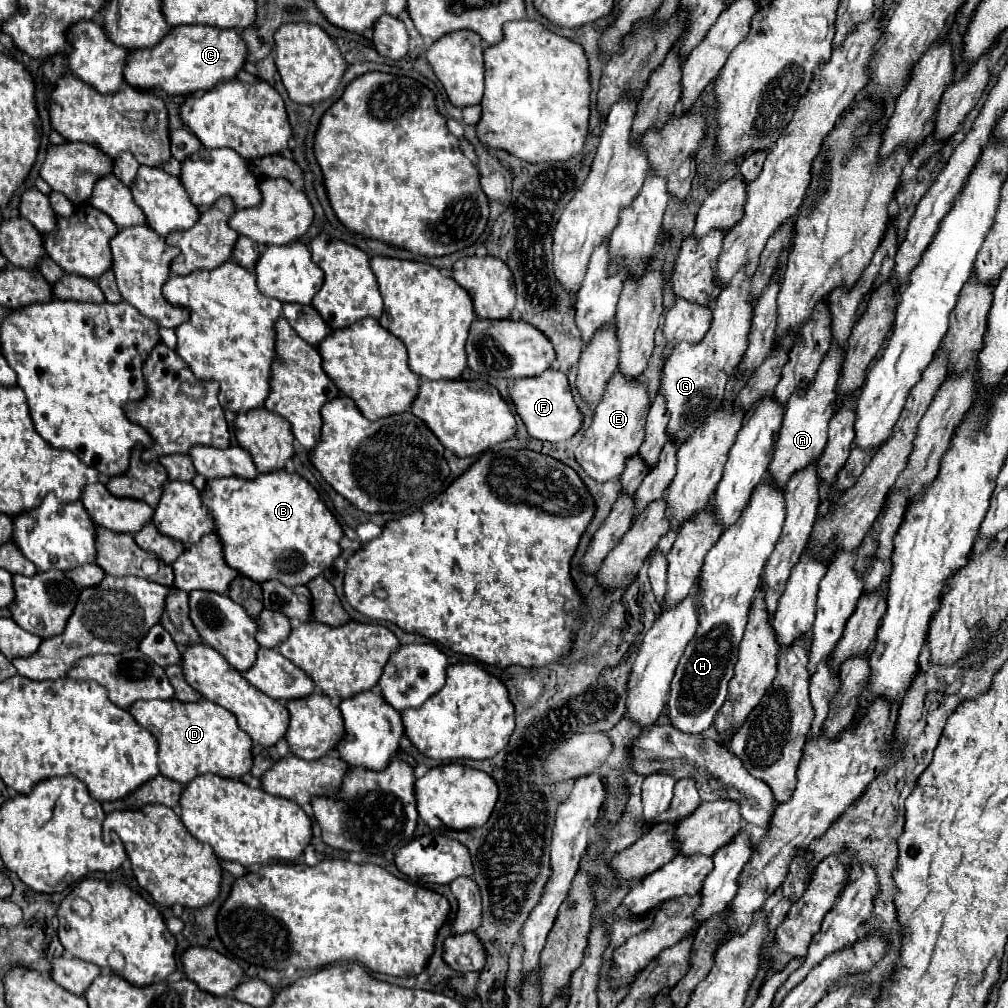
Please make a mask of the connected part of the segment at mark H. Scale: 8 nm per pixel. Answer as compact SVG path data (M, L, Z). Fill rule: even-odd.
M767 478L753 490L739 522L729 526L705 556L705 566L699 576L699 586L703 590L703 614L693 642L689 642L685 654L681 656L669 696L671 724L683 732L705 732L727 698L727 684L733 678L733 666L737 662L747 614L755 592L759 590L765 562L781 536L783 522L785 488L779 488L773 478Z

